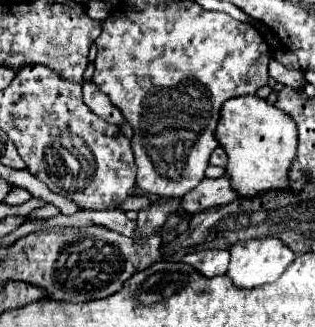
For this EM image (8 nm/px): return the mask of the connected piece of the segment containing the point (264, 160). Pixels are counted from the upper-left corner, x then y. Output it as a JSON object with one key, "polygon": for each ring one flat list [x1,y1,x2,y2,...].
{"polygon":[[240,96,228,100,222,106,214,136,226,150,228,164,224,170,230,178,230,186,240,198,254,198,268,192,290,190,288,170,296,156,298,134,294,120,280,112,274,104,268,104,258,96]]}

